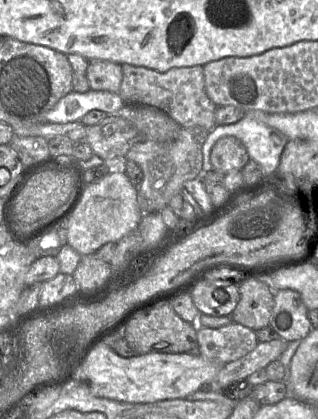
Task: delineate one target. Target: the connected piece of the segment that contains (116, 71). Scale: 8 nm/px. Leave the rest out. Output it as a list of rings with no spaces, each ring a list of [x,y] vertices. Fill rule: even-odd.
[[[88,60],[87,78],[92,90],[119,93],[123,72],[121,64],[107,60]]]

